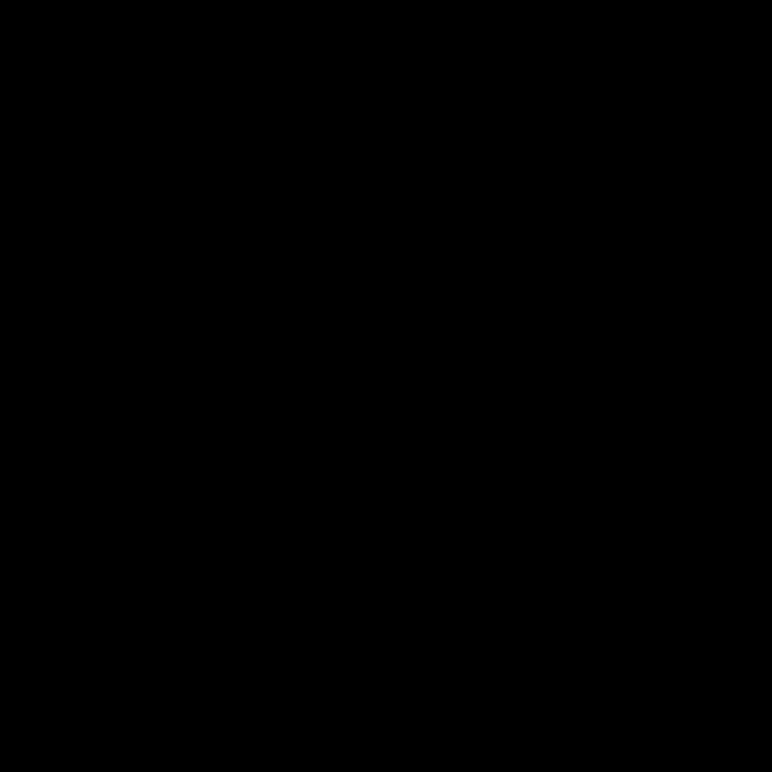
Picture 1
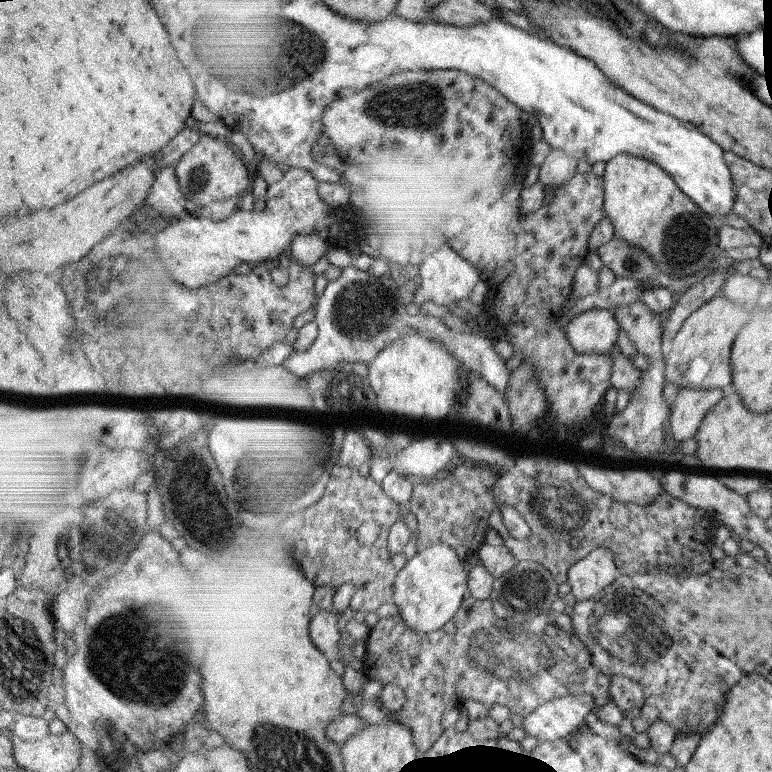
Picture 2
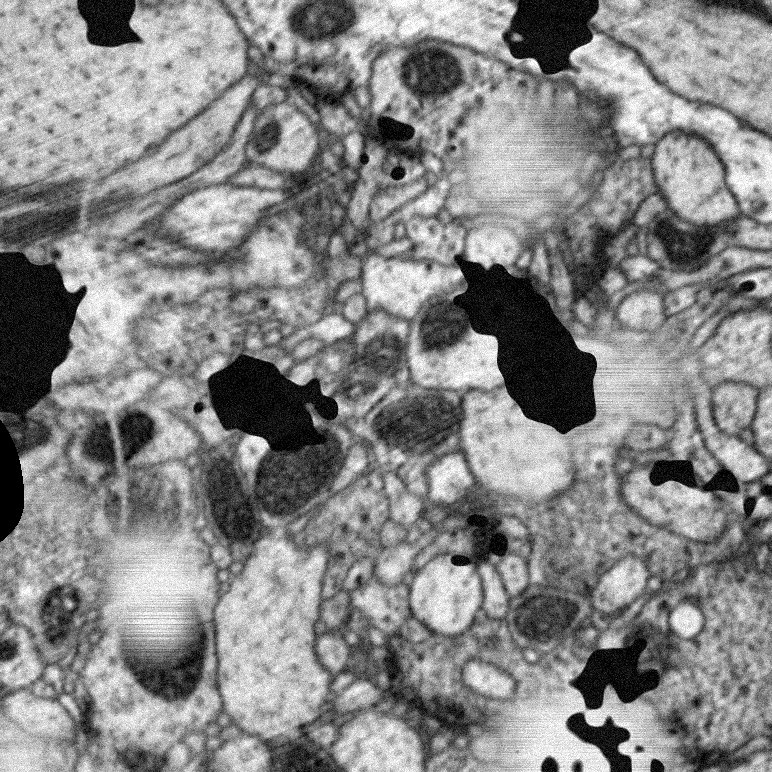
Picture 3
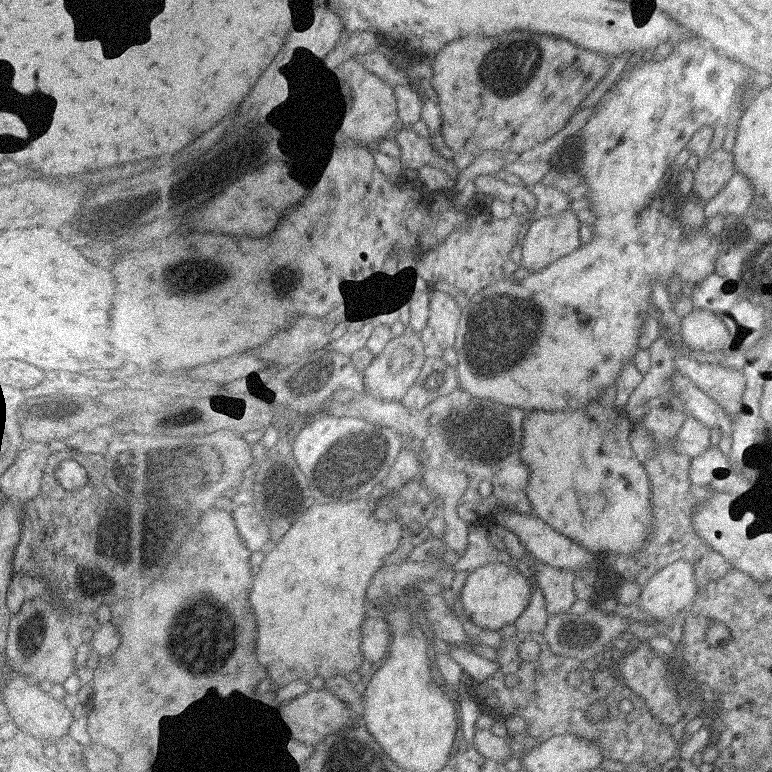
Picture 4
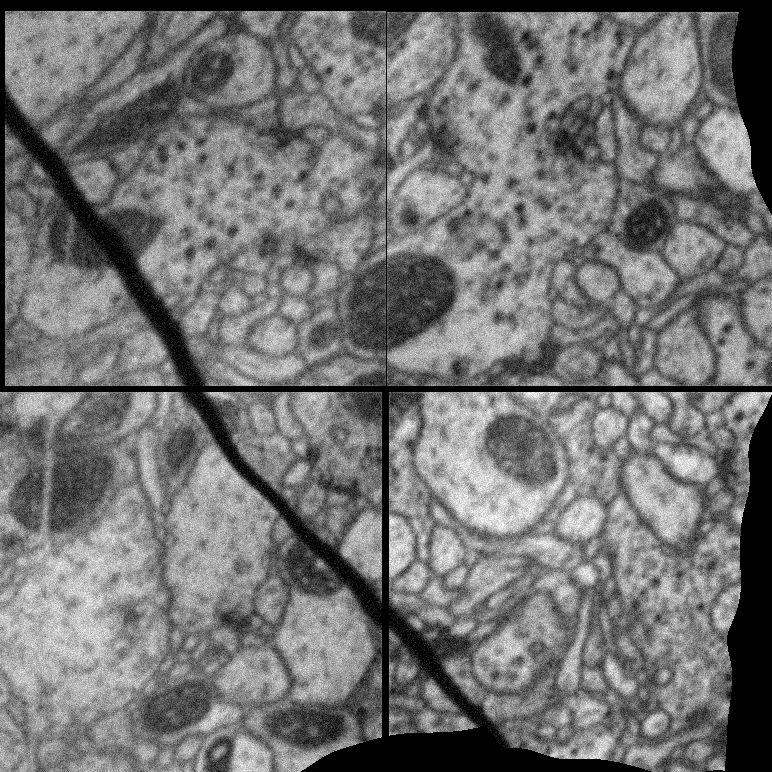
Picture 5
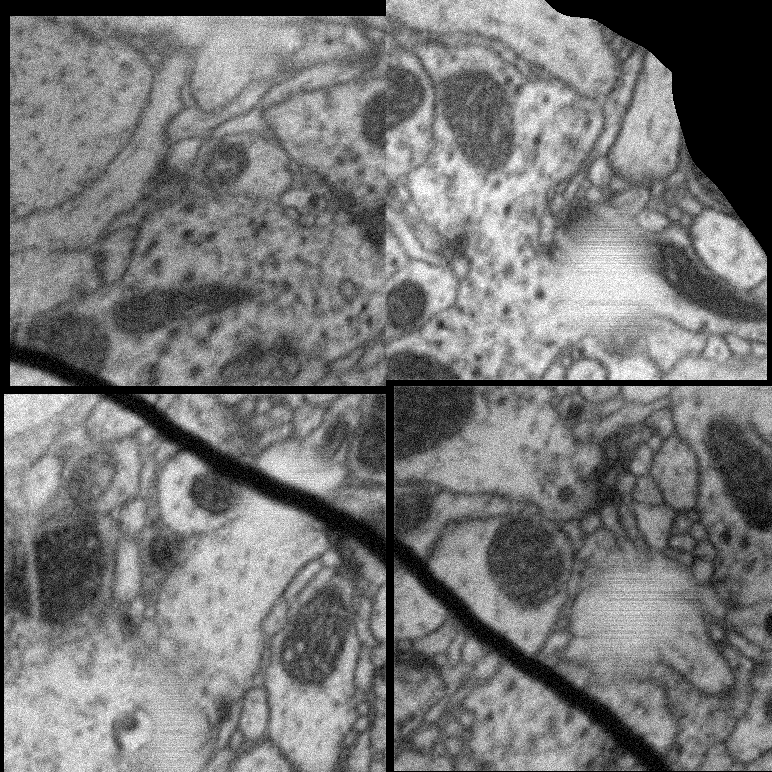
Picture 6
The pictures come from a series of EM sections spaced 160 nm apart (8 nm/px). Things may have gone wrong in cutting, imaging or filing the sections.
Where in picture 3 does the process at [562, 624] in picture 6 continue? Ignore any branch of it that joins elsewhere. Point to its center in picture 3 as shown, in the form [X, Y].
[575, 537]

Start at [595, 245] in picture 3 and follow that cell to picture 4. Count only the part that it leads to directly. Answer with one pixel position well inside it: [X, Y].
[713, 174]

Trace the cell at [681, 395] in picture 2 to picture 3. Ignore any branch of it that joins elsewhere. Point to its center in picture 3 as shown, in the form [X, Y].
[734, 405]

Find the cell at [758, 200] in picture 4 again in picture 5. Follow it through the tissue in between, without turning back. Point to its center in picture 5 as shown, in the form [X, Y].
[663, 80]

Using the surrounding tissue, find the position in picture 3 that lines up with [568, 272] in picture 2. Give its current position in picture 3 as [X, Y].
[606, 256]

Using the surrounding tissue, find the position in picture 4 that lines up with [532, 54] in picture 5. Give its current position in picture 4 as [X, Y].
[657, 84]

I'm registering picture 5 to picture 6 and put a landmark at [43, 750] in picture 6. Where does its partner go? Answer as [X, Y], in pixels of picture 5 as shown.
[40, 653]

